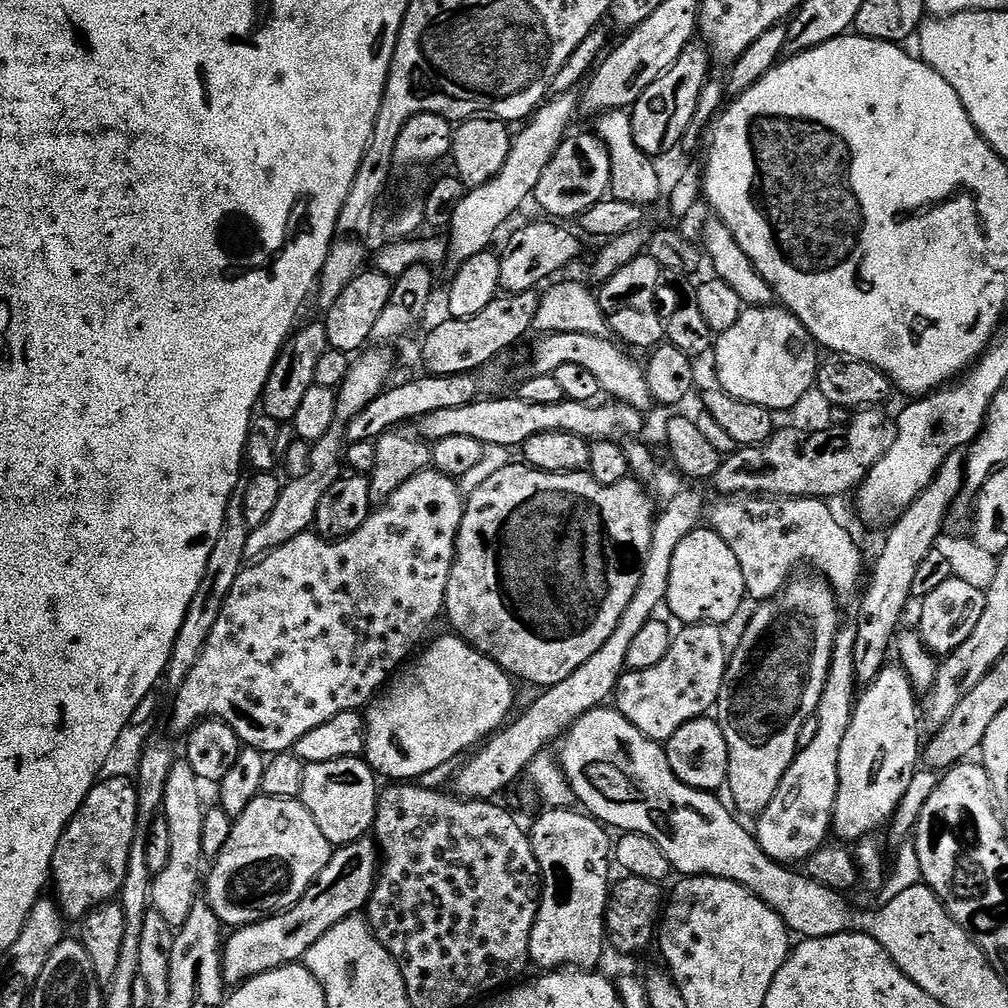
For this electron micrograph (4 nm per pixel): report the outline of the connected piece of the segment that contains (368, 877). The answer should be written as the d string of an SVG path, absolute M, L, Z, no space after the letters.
M365 838L349 844L341 844L335 849L322 874L306 890L306 894L285 912L267 916L257 924L245 924L235 929L232 937L222 944L224 983L239 986L255 976L266 974L275 968L285 968L287 964L303 961L306 950L326 934L338 922L348 916L363 913L368 906L372 888L378 875L378 845L375 839Z

